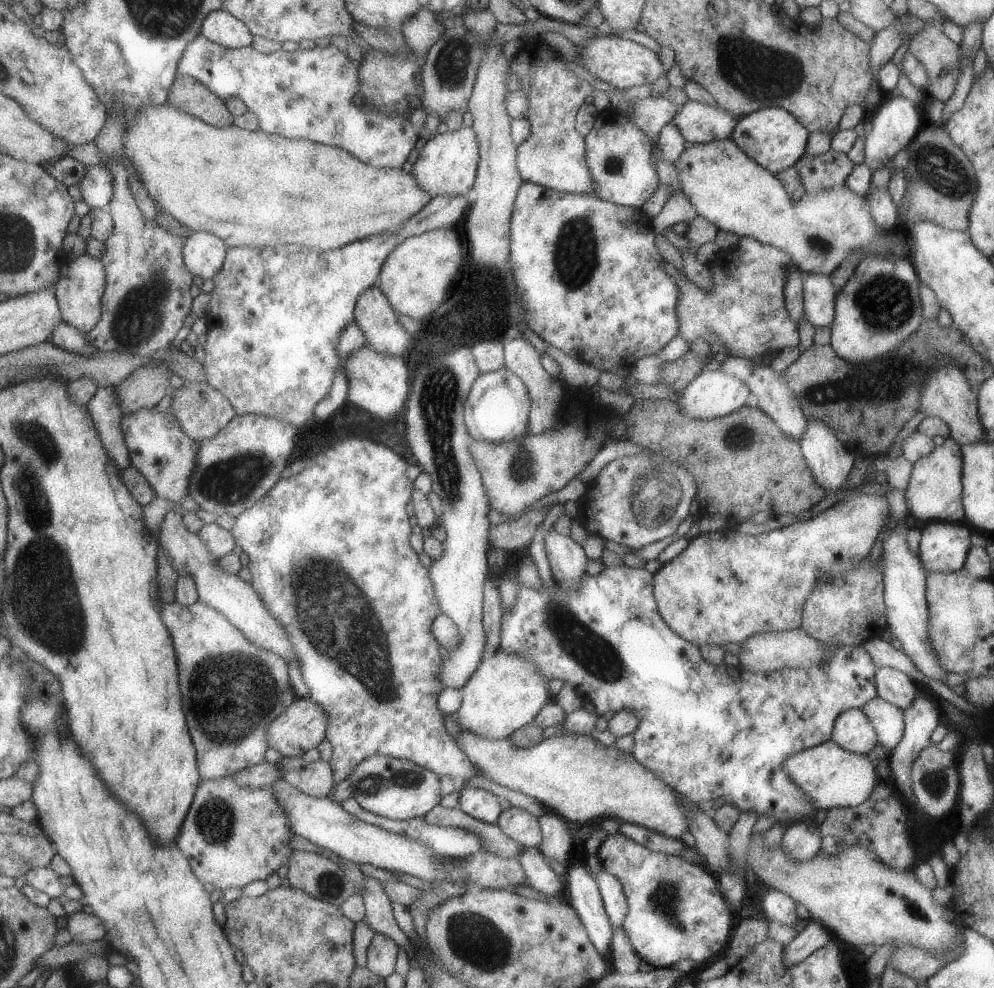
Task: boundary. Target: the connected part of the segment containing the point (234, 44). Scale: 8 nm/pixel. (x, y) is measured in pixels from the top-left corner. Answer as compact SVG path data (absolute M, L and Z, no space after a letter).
M228 10L212 12L206 20L203 35L227 48L249 48L255 44L255 33Z

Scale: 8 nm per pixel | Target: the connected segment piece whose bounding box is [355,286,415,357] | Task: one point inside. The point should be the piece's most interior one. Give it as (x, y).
(382, 324)

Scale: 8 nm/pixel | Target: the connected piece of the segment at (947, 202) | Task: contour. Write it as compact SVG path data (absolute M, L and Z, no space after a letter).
M925 123L907 150L908 164L904 168L907 186L902 204L897 208L906 208L906 216L901 218L908 229L916 222L934 222L946 229L968 231L970 206L976 200L978 182L972 162L968 156L954 144L943 126Z

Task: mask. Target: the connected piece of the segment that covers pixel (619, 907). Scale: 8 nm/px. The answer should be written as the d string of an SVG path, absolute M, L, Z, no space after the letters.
M602 865L593 873L596 880L598 880L603 905L606 906L612 928L618 930L618 928L622 928L622 922L624 922L624 918L628 914L628 904L626 896L624 896L622 884L616 876L612 876Z

